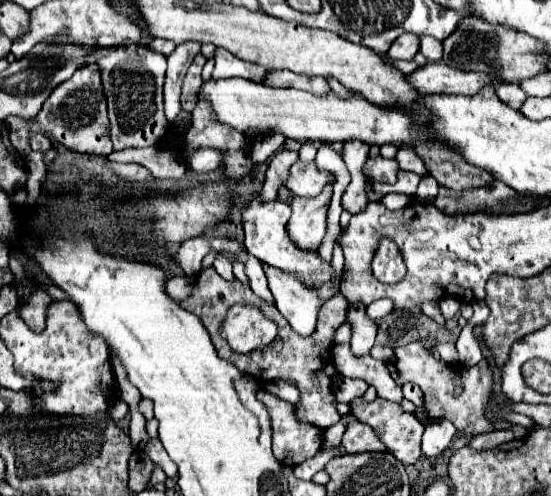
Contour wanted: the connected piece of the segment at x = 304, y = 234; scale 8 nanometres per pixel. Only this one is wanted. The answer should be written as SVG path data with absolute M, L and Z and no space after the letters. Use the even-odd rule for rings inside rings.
M332 182L316 198L300 198L290 190L278 190L278 196L290 200L292 216L288 222L288 236L304 250L318 250L326 234L326 216L332 198Z

